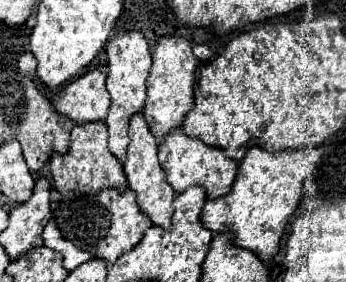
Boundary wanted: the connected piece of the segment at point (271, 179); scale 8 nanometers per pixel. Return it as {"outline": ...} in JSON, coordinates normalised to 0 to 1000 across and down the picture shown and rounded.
{"outline":[[[723,518],[694,574],[665,681],[636,702],[595,709],[584,738],[584,794],[613,823],[676,823],[682,865],[694,879],[728,887],[751,922],[780,929],[803,894],[803,858],[815,844],[821,801],[867,716],[873,652],[908,610],[919,560],[919,525],[780,539],[751,518]]]}

